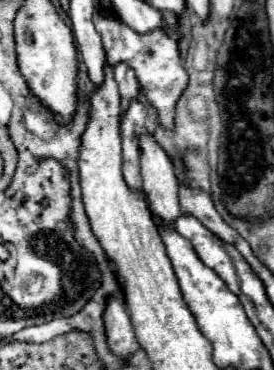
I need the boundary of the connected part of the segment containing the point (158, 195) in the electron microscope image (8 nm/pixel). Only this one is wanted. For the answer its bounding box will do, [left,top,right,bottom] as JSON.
[139,132,181,224]

